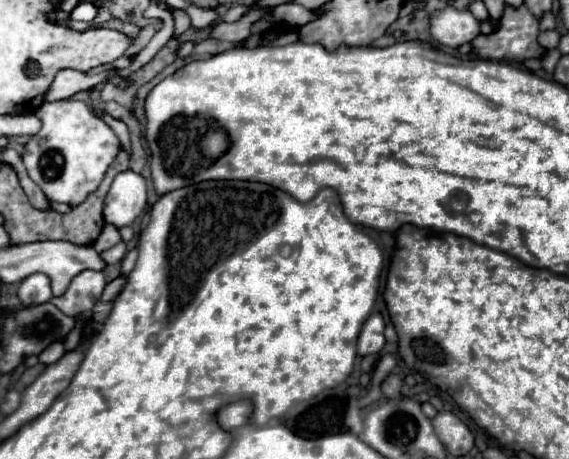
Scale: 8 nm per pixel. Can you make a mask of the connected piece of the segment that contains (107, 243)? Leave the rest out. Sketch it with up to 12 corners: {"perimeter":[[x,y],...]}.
{"perimeter":[[105,224],[99,240],[97,252],[105,252],[121,242],[119,228]]}

